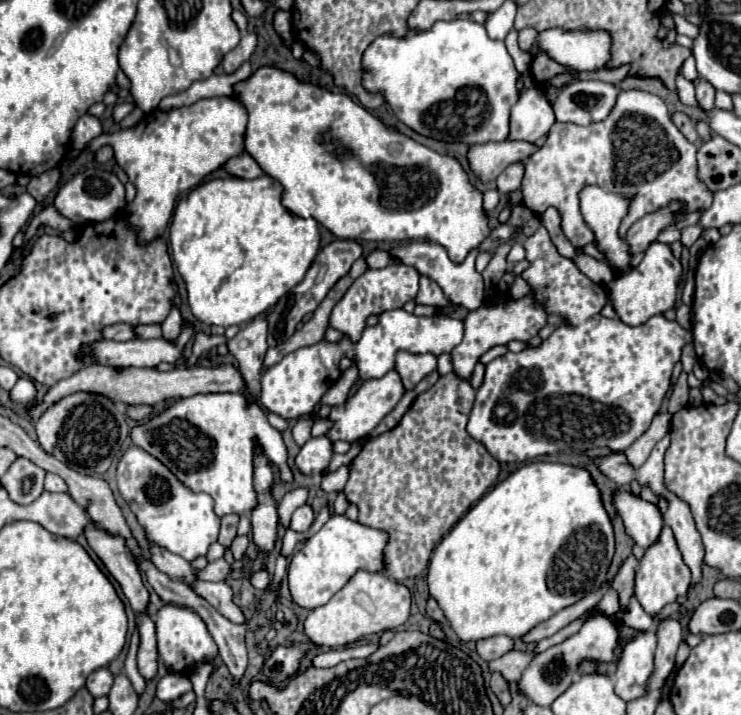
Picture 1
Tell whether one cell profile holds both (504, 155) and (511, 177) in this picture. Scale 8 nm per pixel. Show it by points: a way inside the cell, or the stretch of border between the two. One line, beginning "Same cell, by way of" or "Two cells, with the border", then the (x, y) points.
Two cells, with the border (496, 181), (497, 177), (509, 165), (515, 164), (516, 162), (523, 163)

